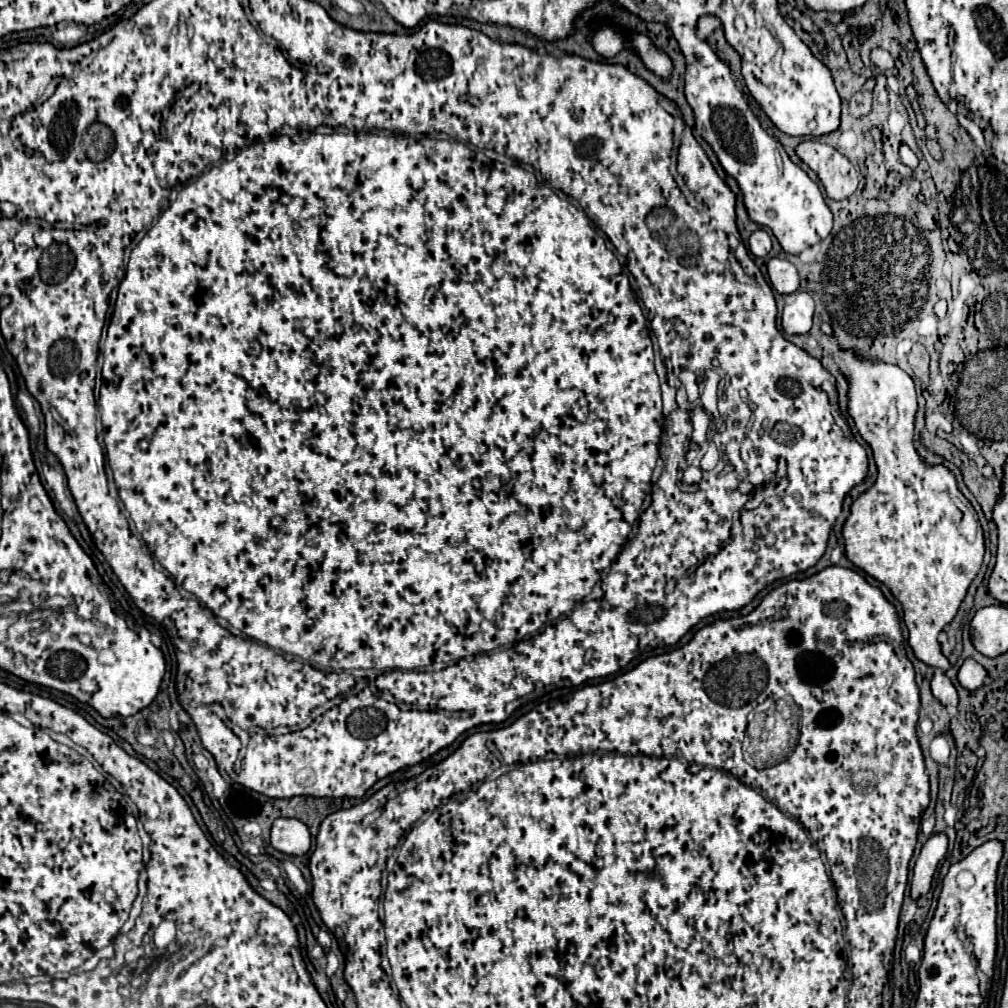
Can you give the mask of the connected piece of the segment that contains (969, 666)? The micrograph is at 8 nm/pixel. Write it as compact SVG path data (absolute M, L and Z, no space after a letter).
M966 659L966 661L962 663L960 671L958 671L958 681L960 681L960 685L962 685L964 689L968 689L968 691L980 689L980 687L984 685L986 677L988 677L988 671L986 671L980 663L976 663L974 659Z

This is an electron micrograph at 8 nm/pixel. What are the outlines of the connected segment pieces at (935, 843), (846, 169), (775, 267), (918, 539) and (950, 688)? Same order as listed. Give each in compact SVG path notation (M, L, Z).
M934 833L924 843L924 847L920 849L920 855L916 859L914 875L910 881L910 897L912 899L918 899L930 891L936 867L938 867L940 859L946 855L946 851L948 851L948 839L942 833Z
M806 139L796 147L796 155L818 175L830 199L840 201L856 191L858 173L854 165L834 147Z
M770 259L768 277L779 294L788 295L798 289L798 269L786 259Z
M840 349L836 355L848 371L848 413L852 415L860 437L870 445L878 469L876 483L852 503L850 515L844 521L842 537L846 557L852 565L884 583L900 601L904 623L910 633L908 643L914 649L914 655L930 667L948 669L950 663L940 651L938 635L944 625L954 619L972 579L980 571L984 559L984 533L978 515L970 501L958 491L954 475L942 465L924 465L912 445L914 415L918 409L912 377L898 365L866 357L854 349Z
M944 673L934 675L930 685L932 685L934 697L936 697L944 707L956 707L956 705L958 705L958 693L956 693L954 685L950 683L950 679L948 679Z

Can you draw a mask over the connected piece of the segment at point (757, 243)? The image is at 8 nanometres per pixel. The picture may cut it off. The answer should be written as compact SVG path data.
M754 231L750 235L748 245L750 245L752 255L756 255L756 257L764 257L772 249L772 243L770 243L770 237L766 231Z

